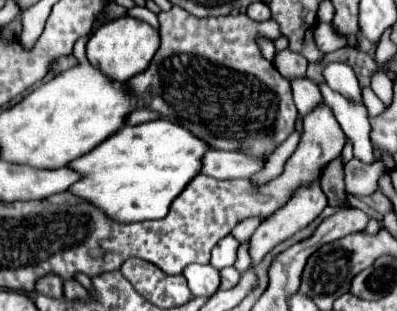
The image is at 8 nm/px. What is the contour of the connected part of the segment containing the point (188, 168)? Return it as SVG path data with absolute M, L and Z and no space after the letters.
M168 119L124 125L118 133L68 165L82 173L82 179L70 191L88 199L116 221L162 219L170 203L200 173L202 157L208 149L210 145L206 141Z

